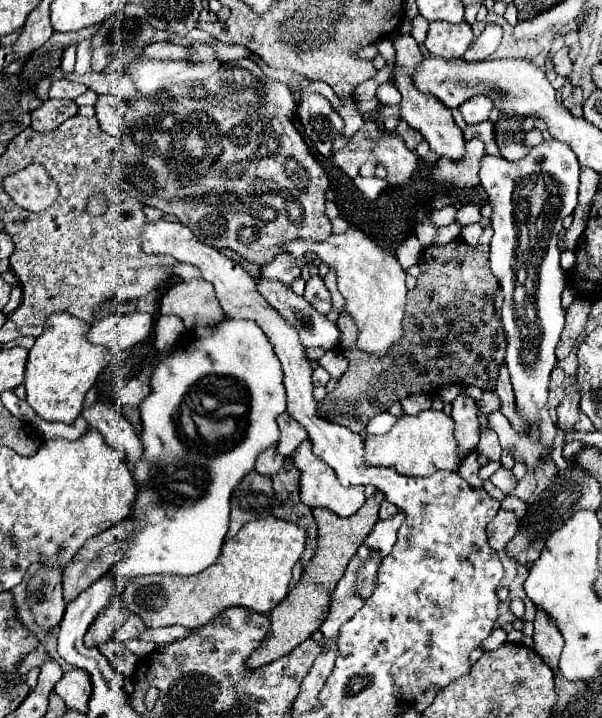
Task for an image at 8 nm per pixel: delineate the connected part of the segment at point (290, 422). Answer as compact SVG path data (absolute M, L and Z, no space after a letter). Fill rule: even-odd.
M282 412L278 416L278 428L280 428L280 442L278 442L278 452L282 456L292 456L294 450L308 440L308 432L306 428L302 428L302 424L298 424L288 412Z

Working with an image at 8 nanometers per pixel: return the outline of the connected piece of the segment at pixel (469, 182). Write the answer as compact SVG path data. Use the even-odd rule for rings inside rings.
M478 138L466 142L466 156L462 162L452 162L442 158L432 170L432 184L454 186L454 188L474 188L478 186L478 168L484 156L484 144Z

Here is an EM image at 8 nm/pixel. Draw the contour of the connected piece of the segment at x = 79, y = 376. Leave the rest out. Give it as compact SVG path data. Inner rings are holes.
M52 314L44 324L44 332L36 338L28 352L24 386L26 402L32 410L48 422L74 424L84 406L86 392L94 386L98 374L112 360L112 350L104 346L90 344L86 340L88 324L70 314Z

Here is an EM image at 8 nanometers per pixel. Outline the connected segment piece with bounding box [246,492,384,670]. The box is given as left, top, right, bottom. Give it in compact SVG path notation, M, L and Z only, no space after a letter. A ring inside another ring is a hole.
M376 492L350 518L334 516L332 512L328 512L324 508L314 508L312 510L316 526L318 526L316 552L314 552L312 560L308 562L308 566L304 568L300 582L290 590L290 596L286 596L286 600L282 600L282 604L278 604L278 608L274 608L274 612L270 612L270 632L260 642L260 646L250 654L250 658L246 660L246 668L256 670L256 668L260 668L260 666L264 666L268 662L278 660L280 656L288 654L298 644L308 640L320 628L320 624L324 622L324 618L328 614L328 608L330 608L332 590L336 588L338 580L342 578L350 558L356 554L356 548L366 540L366 536L370 534L372 526L376 524L378 508L380 508L382 500L384 500L384 494Z

